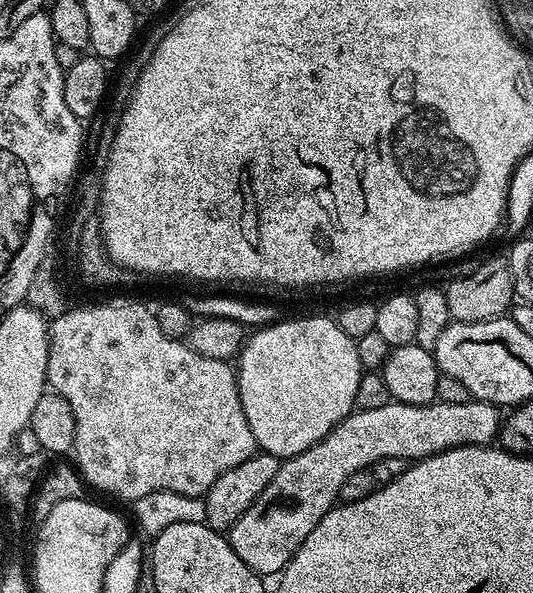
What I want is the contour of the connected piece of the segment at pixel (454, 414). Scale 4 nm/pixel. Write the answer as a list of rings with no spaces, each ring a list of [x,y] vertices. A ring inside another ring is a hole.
[[[471,398],[464,405],[448,405],[447,403],[432,402],[417,407],[407,403],[390,402],[384,409],[355,410],[341,419],[319,443],[314,443],[304,453],[293,455],[279,466],[276,477],[260,493],[257,503],[251,503],[250,508],[242,514],[228,532],[228,538],[236,557],[244,561],[259,576],[277,576],[289,562],[291,556],[303,541],[316,529],[319,520],[324,518],[330,508],[339,502],[340,485],[352,477],[352,473],[373,468],[374,463],[386,457],[402,457],[409,461],[427,459],[442,451],[451,451],[454,447],[484,447],[493,444],[499,438],[503,412],[493,403],[482,399]]]

